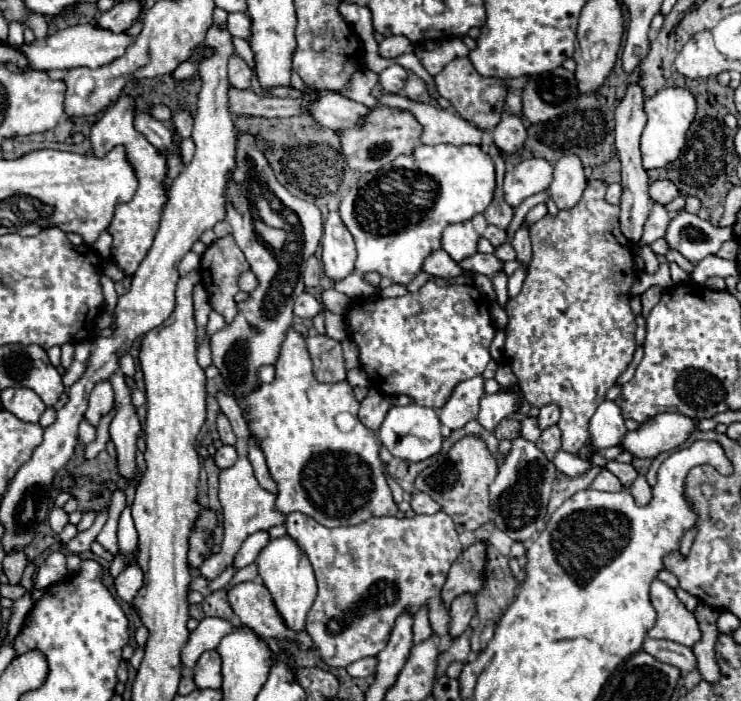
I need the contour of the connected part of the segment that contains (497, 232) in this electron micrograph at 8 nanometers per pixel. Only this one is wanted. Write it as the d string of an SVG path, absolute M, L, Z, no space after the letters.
M487 225L483 237L489 239L493 247L499 247L499 245L507 243L507 233L505 233L505 229L499 229L499 227L495 227L495 225Z

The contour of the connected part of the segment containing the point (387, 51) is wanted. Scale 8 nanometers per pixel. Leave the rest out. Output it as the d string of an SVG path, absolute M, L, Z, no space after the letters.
M395 35L395 37L385 37L381 43L379 43L379 53L383 57L397 57L401 53L413 53L413 43L407 41L405 37L401 35Z

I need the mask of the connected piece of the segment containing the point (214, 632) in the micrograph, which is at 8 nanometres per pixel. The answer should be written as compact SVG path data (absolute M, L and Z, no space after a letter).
M205 617L205 619L197 625L197 629L191 633L189 643L185 645L185 649L183 649L183 653L181 653L183 665L185 665L185 667L193 667L195 661L197 661L205 651L215 649L225 635L229 635L229 633L233 633L233 631L237 631L237 629L241 629L241 627L237 627L237 625L221 625L221 619L217 619L217 617Z

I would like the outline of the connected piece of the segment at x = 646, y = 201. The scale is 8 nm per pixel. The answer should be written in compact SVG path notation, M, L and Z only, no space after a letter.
M629 83L625 97L617 101L617 109L615 109L615 149L617 149L617 157L621 161L621 187L623 187L623 195L621 195L621 213L619 213L619 221L621 221L621 233L631 241L637 243L641 239L643 233L643 223L647 219L647 213L651 211L653 199L647 193L647 171L641 165L641 151L639 151L639 137L641 131L645 129L647 123L647 115L643 109L645 103L645 93L643 87L639 83Z

